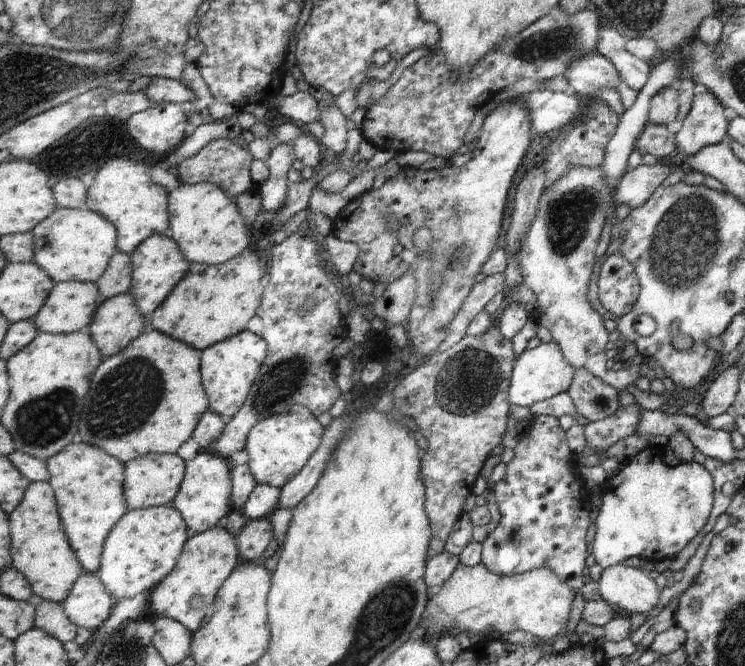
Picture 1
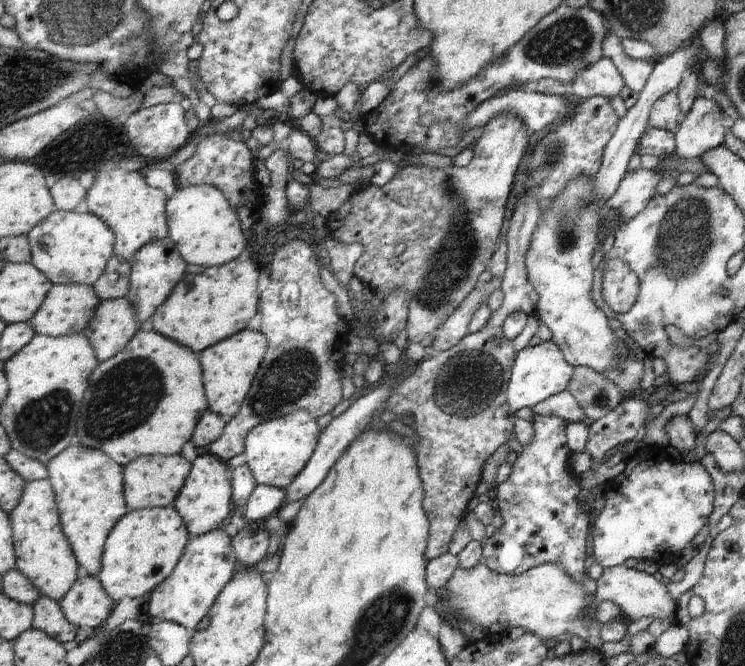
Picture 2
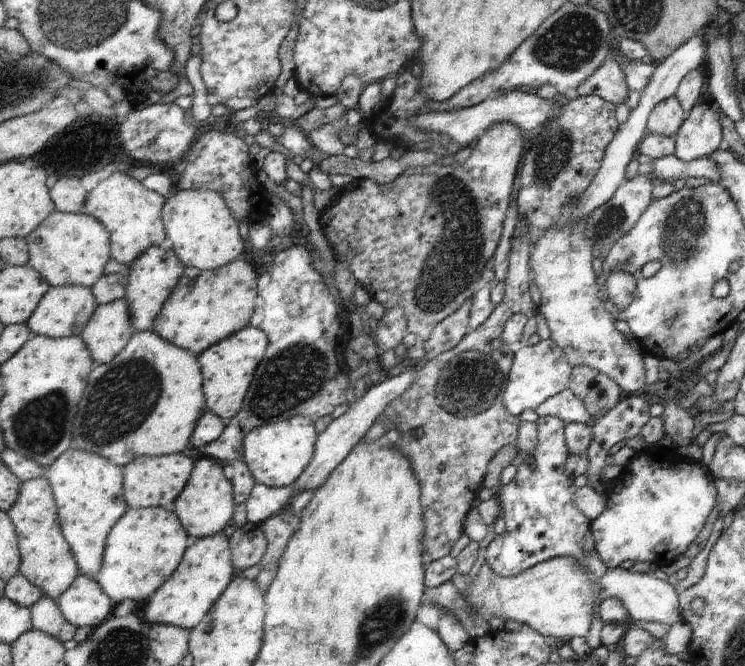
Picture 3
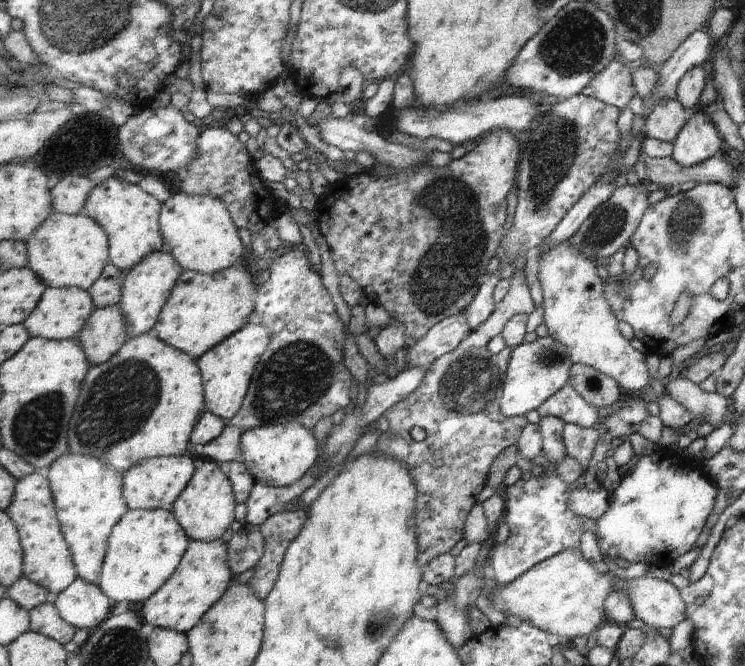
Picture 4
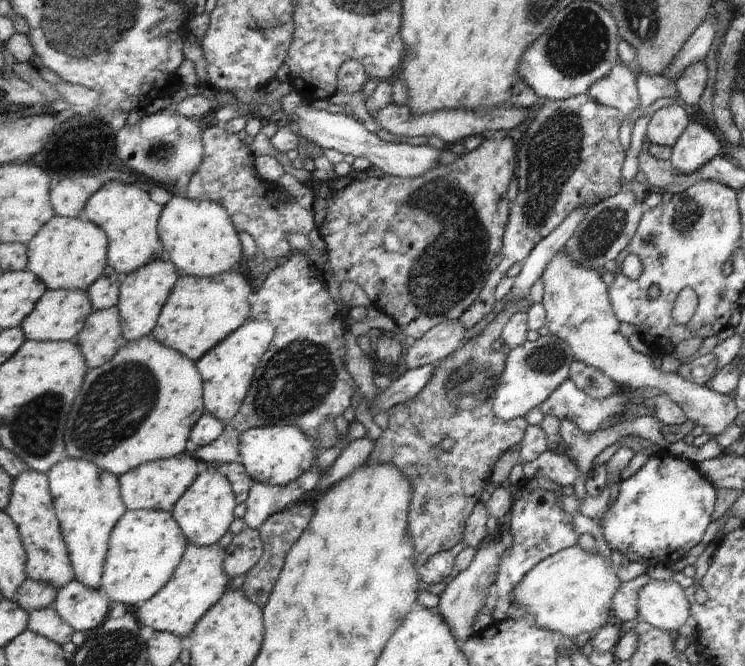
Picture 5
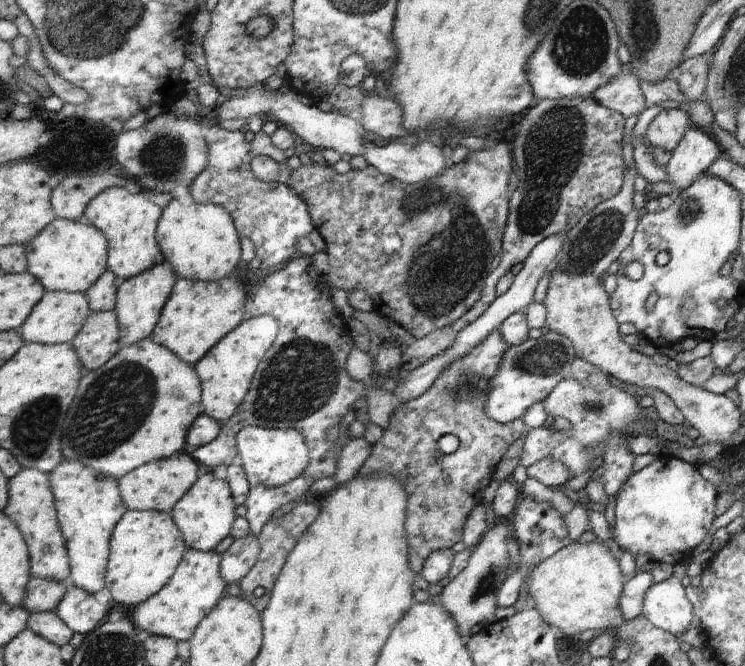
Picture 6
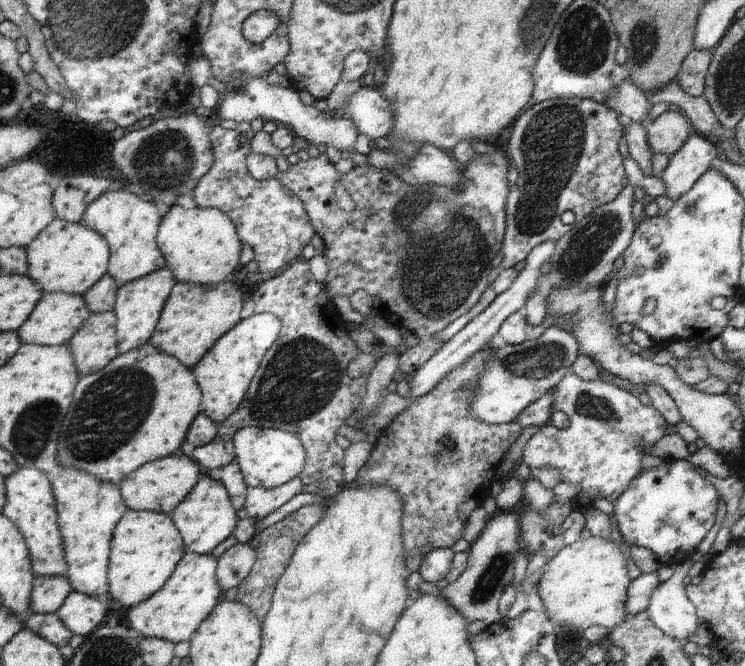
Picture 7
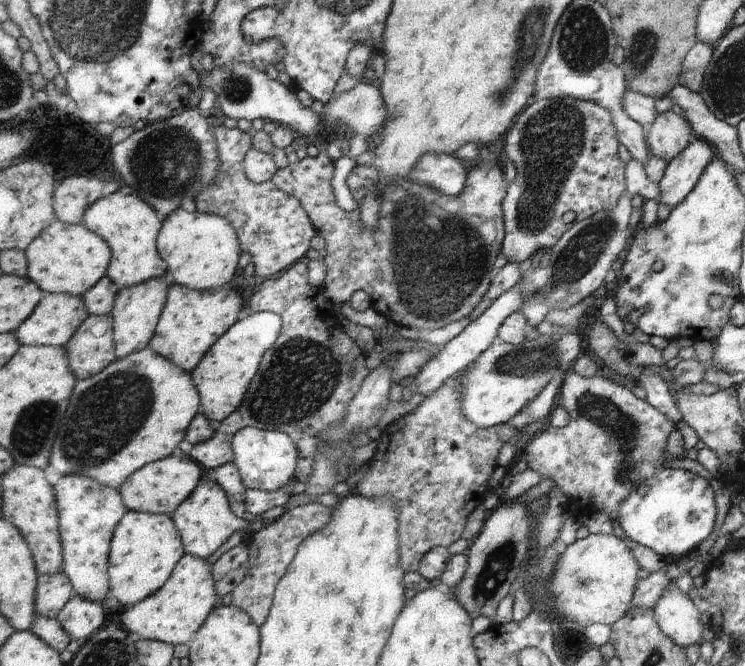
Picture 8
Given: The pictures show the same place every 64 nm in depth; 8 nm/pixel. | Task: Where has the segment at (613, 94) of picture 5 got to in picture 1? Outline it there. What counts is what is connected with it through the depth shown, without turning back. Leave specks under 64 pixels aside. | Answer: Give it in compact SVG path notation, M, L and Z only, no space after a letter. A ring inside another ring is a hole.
M596 52L573 60L563 76L573 93L591 98L603 88L615 90L615 86L621 82L611 62Z

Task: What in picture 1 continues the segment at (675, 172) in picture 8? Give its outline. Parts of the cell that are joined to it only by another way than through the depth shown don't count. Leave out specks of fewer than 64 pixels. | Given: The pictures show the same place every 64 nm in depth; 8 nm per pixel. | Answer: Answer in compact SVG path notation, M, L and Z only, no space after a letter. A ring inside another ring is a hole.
M712 93L695 94L681 128L674 134L676 158L686 159L705 146L724 141L728 122L723 112L724 108Z

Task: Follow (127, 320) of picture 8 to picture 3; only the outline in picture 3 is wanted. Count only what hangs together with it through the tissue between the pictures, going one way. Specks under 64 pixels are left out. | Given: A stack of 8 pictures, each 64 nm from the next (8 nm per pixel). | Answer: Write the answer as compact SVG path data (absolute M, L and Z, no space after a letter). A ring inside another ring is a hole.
M151 245L129 267L128 294L125 300L130 308L132 323L136 332L149 331L154 327L166 300L178 286L187 266L183 264L174 248L164 249L159 245Z

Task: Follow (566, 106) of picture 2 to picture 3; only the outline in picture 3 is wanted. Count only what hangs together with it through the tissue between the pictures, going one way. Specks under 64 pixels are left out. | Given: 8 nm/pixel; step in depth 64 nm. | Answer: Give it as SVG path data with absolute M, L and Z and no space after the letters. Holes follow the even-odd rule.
M513 90L491 96L482 103L461 111L423 113L414 117L412 123L426 131L447 133L455 142L466 147L472 146L489 127L503 121L511 121L523 130L535 130L539 124L545 124L553 116L551 110L553 110L553 101L551 99L540 98L536 93L530 94L521 90Z

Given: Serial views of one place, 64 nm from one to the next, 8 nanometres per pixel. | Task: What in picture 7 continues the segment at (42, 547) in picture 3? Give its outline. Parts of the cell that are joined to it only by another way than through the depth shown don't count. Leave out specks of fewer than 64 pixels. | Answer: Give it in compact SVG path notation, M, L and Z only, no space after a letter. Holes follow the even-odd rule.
M20 467L14 475L6 477L6 489L8 501L2 513L8 516L26 537L36 576L69 576L64 538L58 523L57 499L47 474L36 468Z

